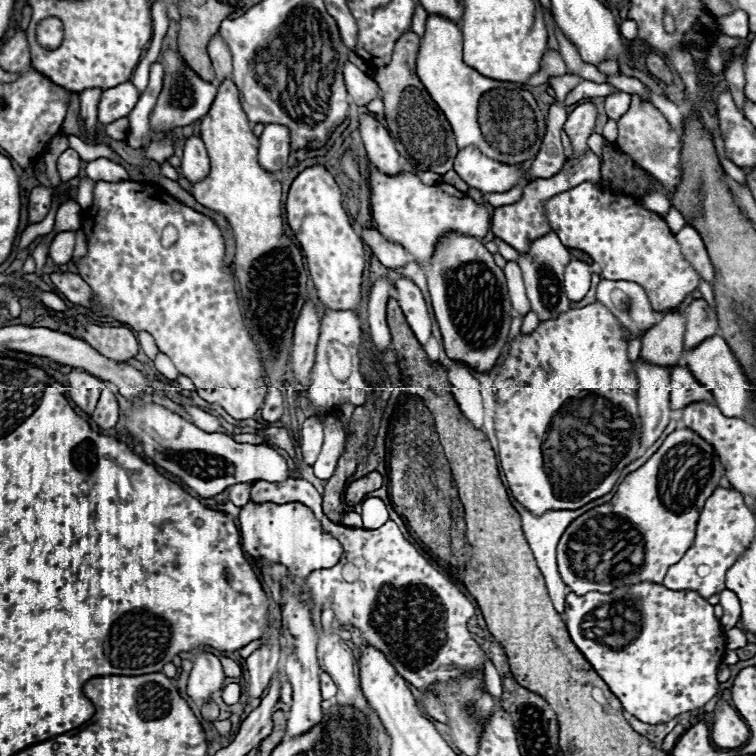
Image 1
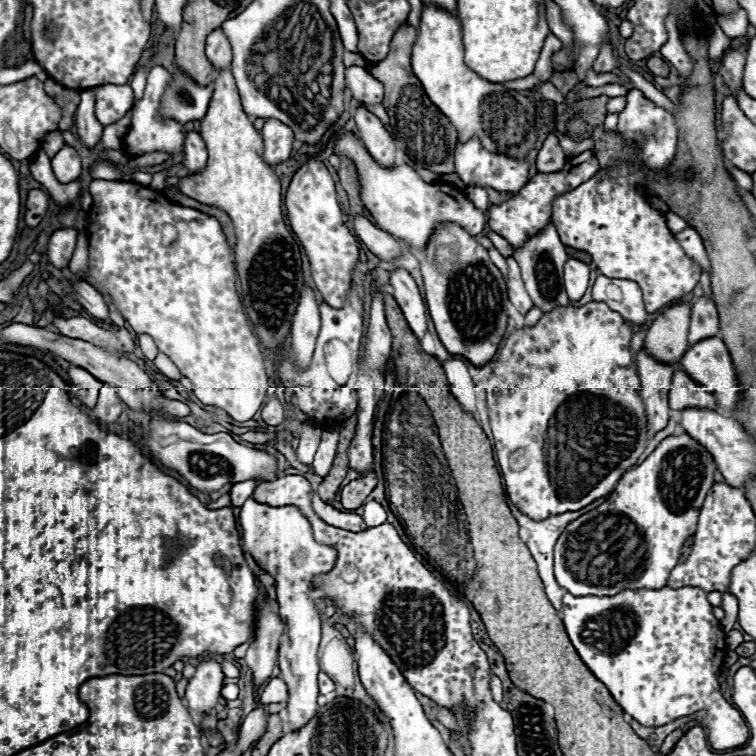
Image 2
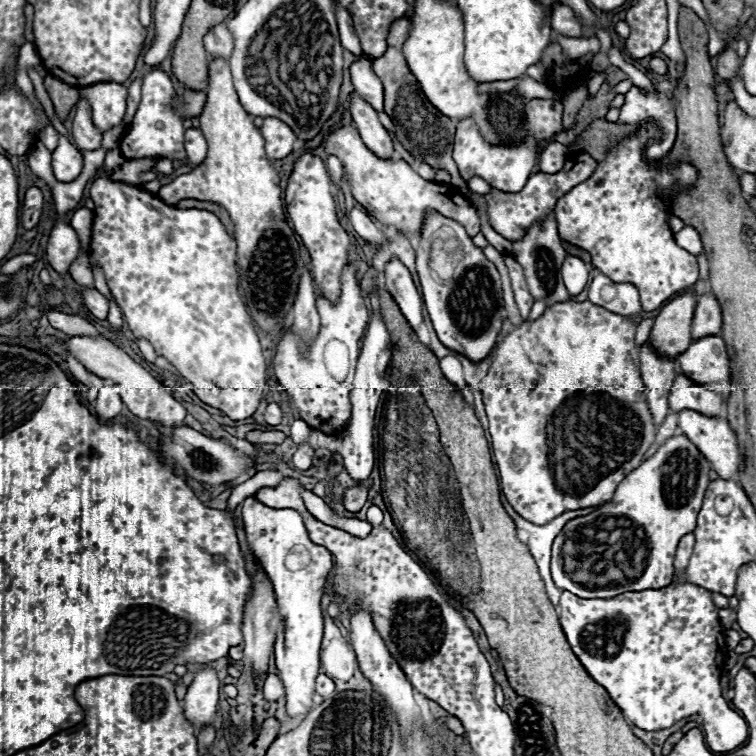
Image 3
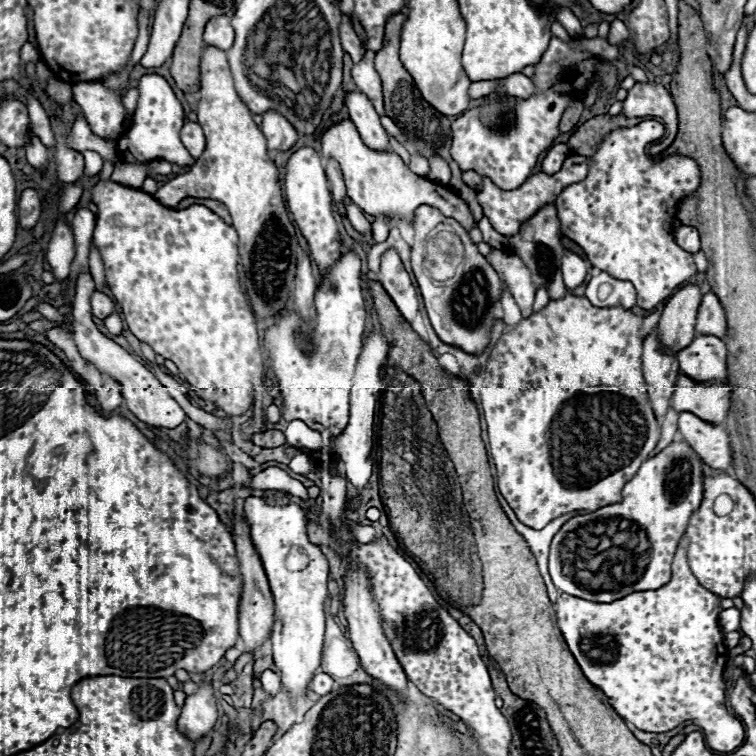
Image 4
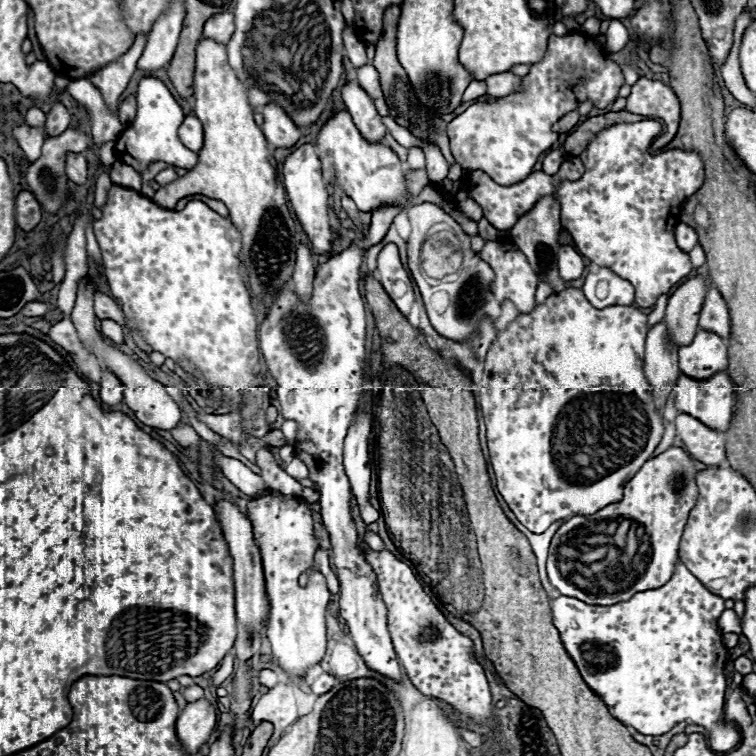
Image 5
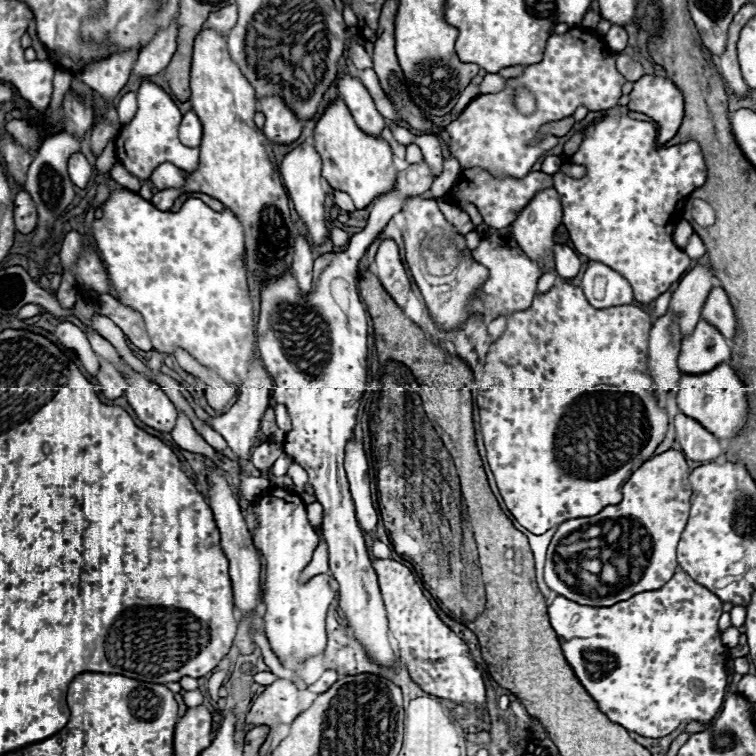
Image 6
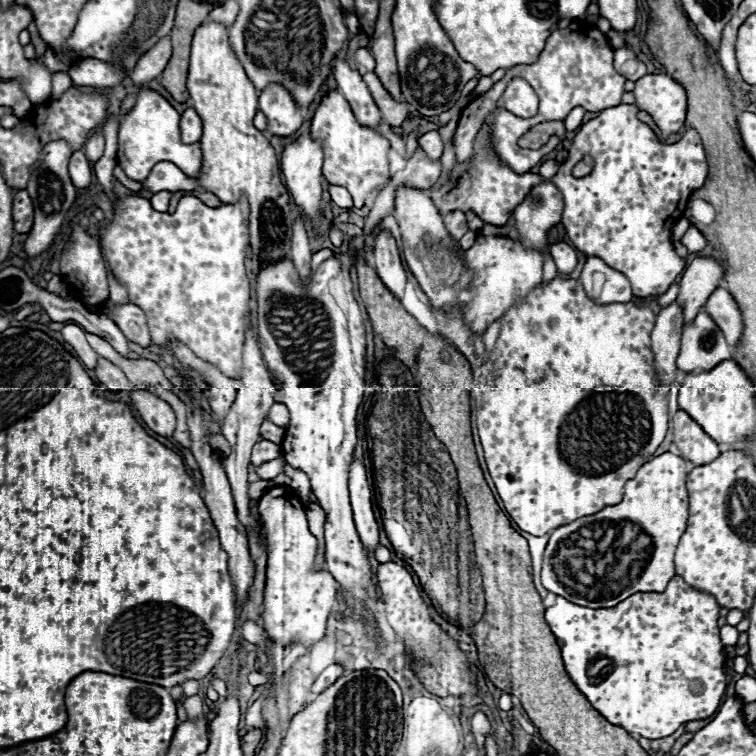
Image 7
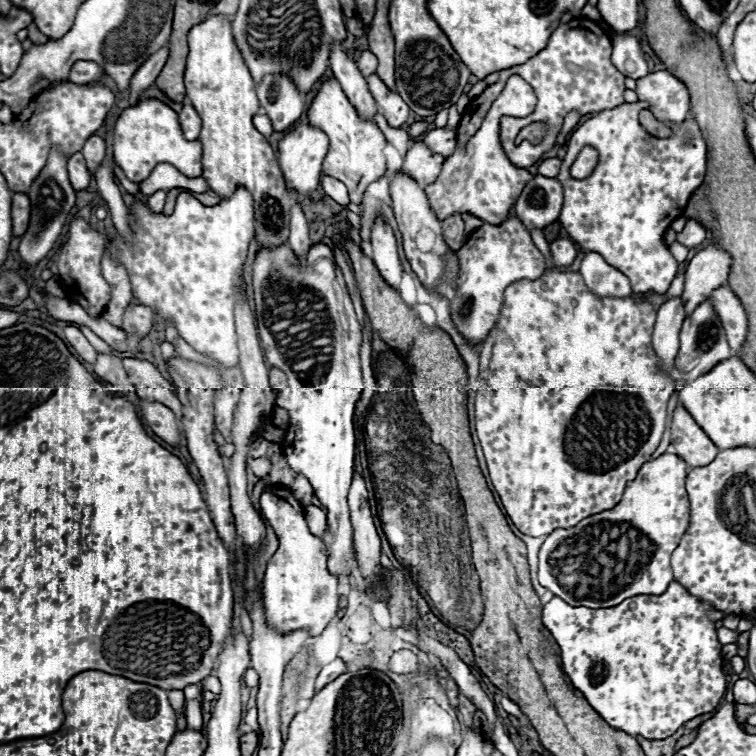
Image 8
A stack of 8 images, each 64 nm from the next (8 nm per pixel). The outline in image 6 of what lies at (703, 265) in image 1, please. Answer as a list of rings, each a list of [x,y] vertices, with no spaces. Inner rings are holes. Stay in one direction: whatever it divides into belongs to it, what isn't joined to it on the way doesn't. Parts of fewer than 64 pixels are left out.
[[[682,220],[682,222],[678,222],[678,226],[676,226],[676,230],[674,230],[674,242],[676,242],[680,248],[686,248],[686,244],[688,244],[688,240],[690,240],[692,234],[694,234],[694,230],[692,230],[690,222]]]

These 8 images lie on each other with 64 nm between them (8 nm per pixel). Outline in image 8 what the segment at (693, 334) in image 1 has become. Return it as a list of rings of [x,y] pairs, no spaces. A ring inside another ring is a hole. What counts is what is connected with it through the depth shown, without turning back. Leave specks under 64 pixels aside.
[[[716,288],[710,296],[712,308],[718,314],[724,330],[726,330],[726,338],[732,350],[740,350],[740,346],[744,344],[746,332],[748,332],[748,320],[746,320],[746,312],[740,304],[740,300],[734,296],[732,290],[728,288]]]

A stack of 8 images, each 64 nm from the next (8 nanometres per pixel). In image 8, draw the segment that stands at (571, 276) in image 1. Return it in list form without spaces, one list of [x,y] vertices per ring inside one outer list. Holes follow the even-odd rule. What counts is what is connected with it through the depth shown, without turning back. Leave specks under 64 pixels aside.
[[[566,238],[556,240],[556,242],[550,244],[550,250],[552,250],[552,256],[554,256],[554,264],[558,268],[572,266],[572,262],[576,258],[576,246],[570,240],[566,240]]]

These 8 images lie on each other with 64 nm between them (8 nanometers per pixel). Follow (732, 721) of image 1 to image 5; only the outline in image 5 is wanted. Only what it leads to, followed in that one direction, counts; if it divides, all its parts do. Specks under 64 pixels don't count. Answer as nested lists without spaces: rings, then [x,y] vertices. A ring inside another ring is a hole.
[[[682,560],[676,562],[672,578],[662,588],[638,592],[630,600],[612,606],[594,606],[570,596],[552,600],[554,626],[558,628],[570,658],[576,662],[584,682],[606,702],[614,718],[624,726],[634,726],[638,732],[650,736],[666,734],[676,724],[690,720],[692,724],[706,728],[709,746],[716,752],[728,752],[740,742],[738,726],[724,718],[724,662],[728,650],[722,642],[722,630],[718,628],[722,610],[724,600],[708,592]]]

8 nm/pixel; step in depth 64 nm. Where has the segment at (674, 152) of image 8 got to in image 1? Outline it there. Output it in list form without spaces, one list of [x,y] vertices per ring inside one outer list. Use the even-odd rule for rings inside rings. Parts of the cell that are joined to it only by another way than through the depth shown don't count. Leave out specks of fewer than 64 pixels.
[[[582,182],[546,204],[546,218],[552,230],[568,248],[586,252],[600,268],[604,280],[628,280],[640,284],[656,312],[672,310],[698,288],[698,274],[684,260],[680,246],[662,216],[646,210],[636,198]]]

